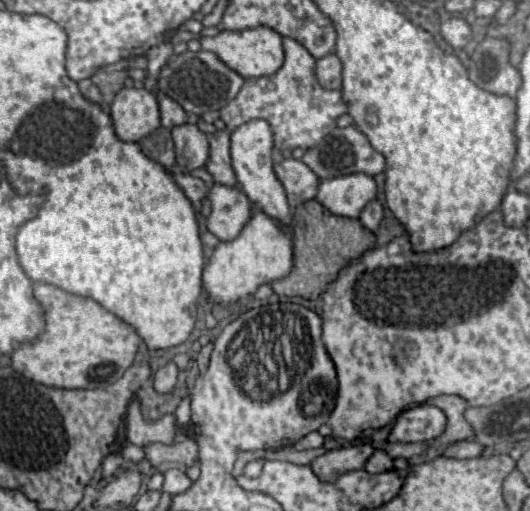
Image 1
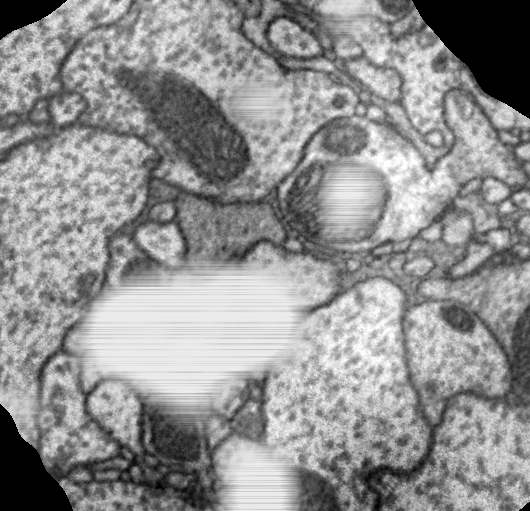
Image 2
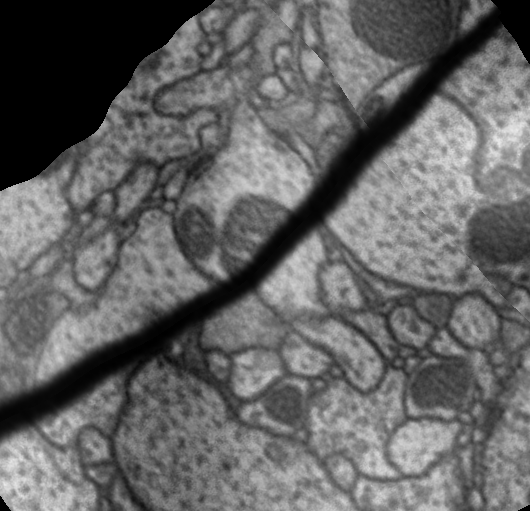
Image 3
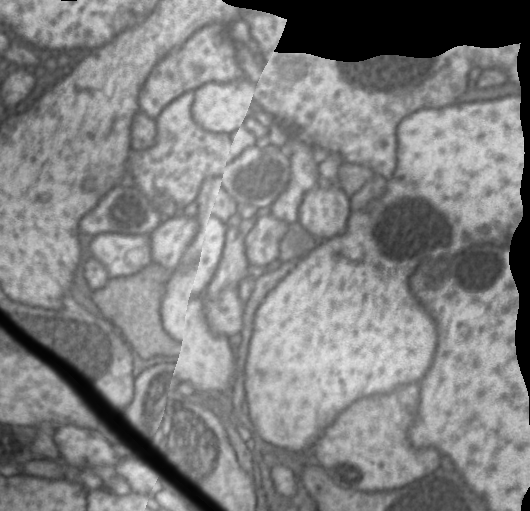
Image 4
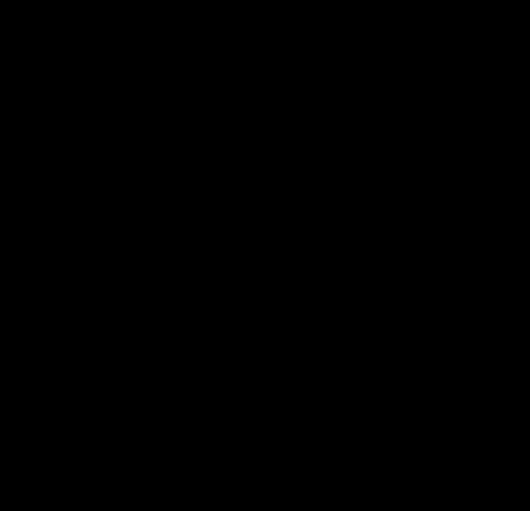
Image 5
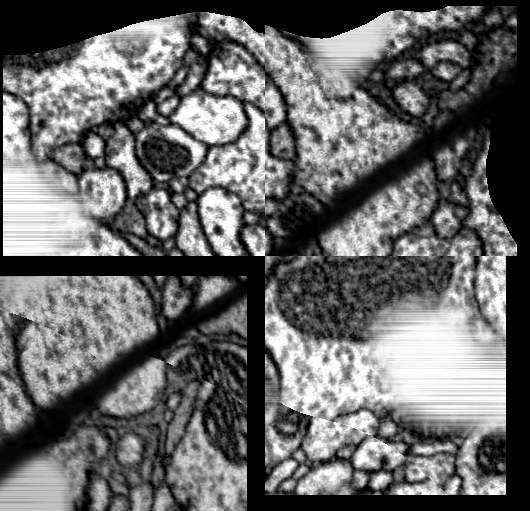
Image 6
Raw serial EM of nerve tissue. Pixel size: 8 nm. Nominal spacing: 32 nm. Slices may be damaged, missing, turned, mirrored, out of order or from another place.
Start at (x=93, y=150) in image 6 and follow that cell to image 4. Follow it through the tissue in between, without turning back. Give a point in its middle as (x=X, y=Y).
(x=327, y=169)

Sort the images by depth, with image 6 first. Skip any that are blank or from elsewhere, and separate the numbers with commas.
6, 4, 3, 1, 2

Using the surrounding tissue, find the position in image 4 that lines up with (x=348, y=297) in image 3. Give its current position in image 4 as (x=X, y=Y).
(x=223, y=302)

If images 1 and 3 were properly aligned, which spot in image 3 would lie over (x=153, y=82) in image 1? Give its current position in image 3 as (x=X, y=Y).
(x=478, y=362)

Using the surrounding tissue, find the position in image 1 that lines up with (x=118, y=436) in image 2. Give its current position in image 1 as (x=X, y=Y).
(x=232, y=36)

